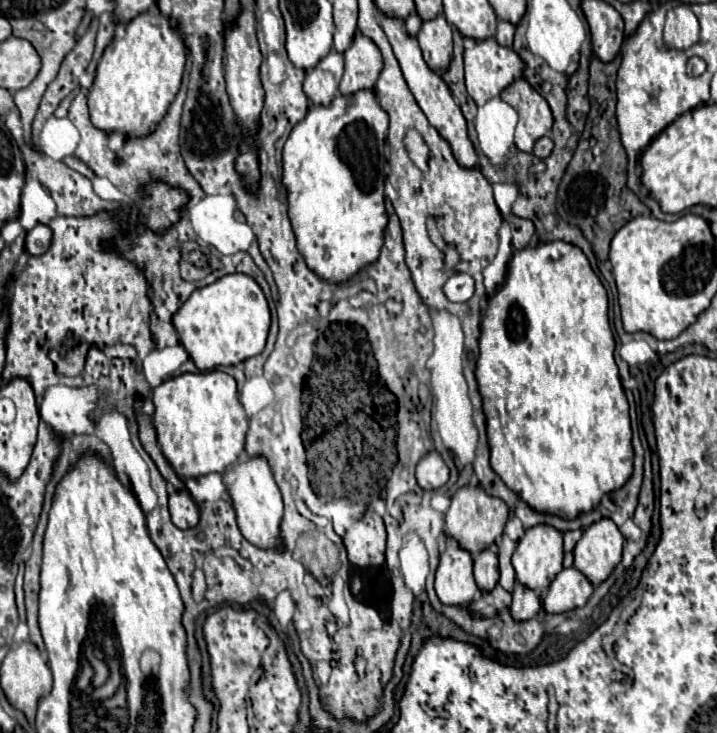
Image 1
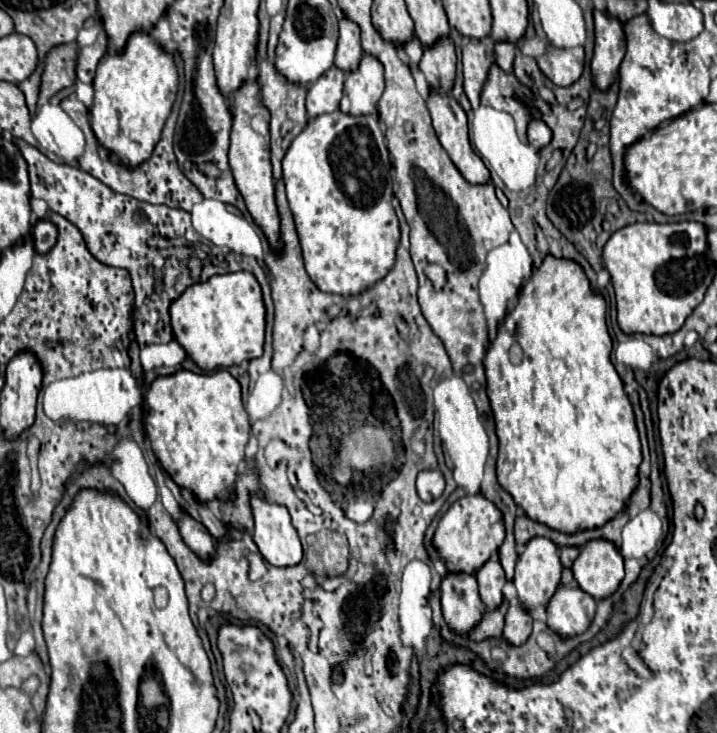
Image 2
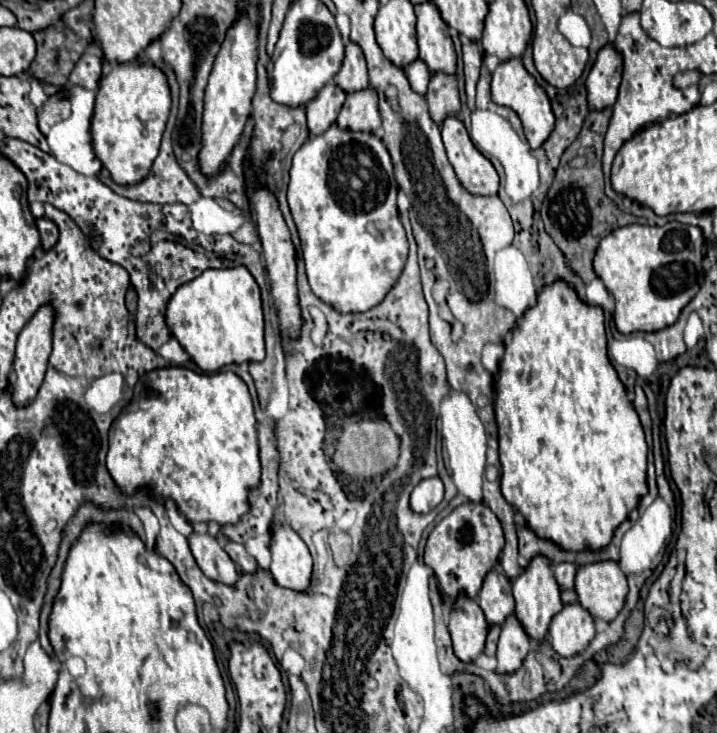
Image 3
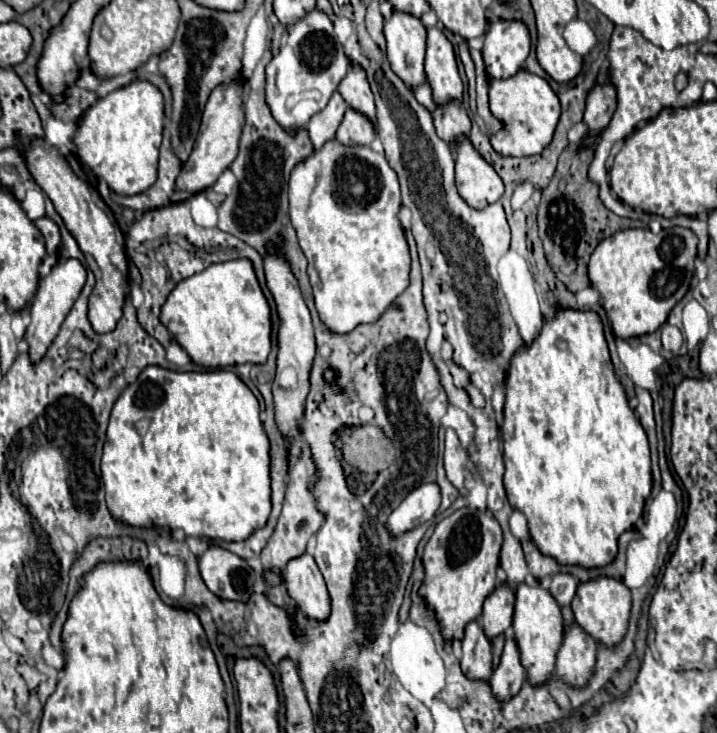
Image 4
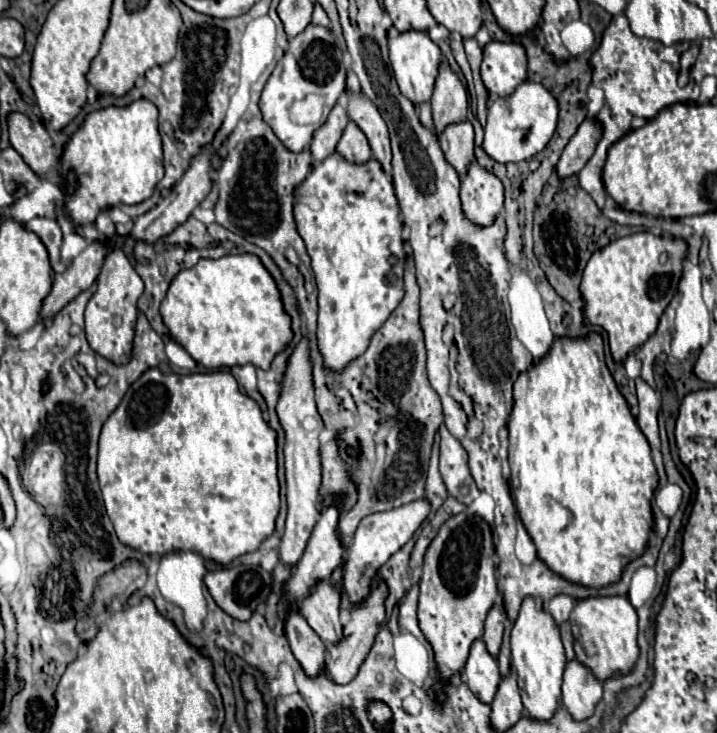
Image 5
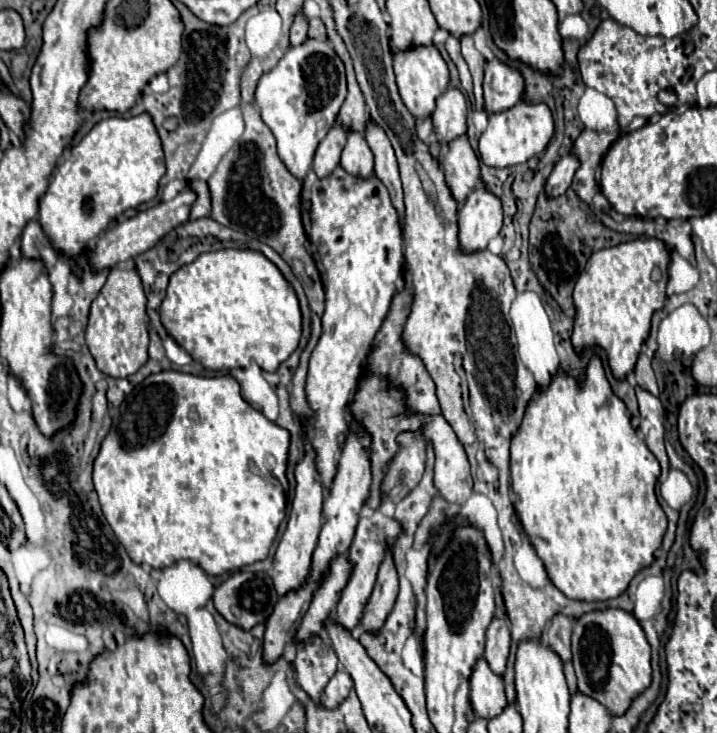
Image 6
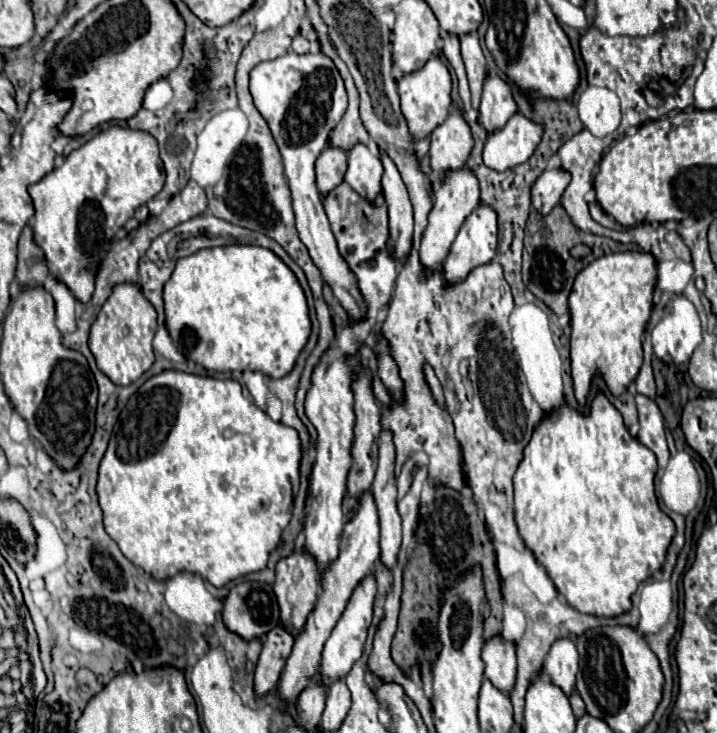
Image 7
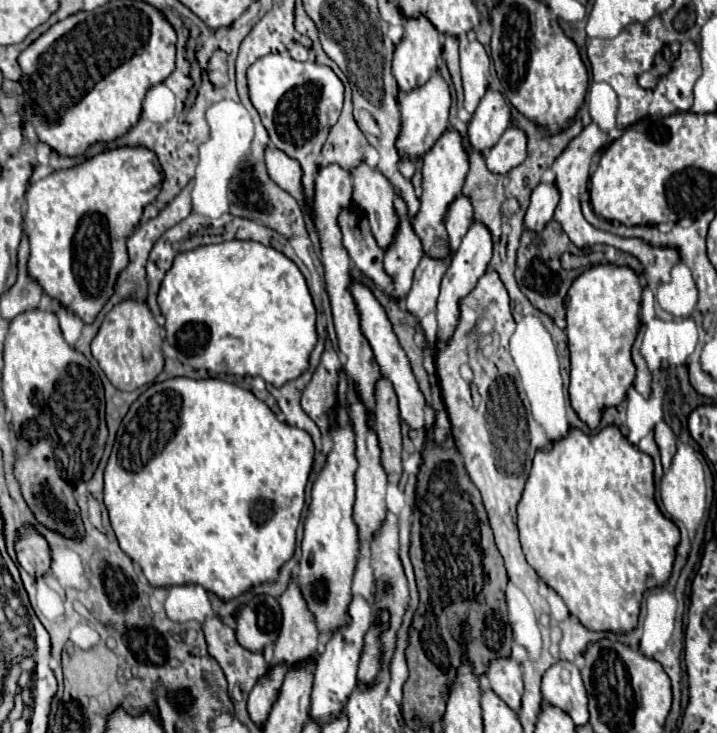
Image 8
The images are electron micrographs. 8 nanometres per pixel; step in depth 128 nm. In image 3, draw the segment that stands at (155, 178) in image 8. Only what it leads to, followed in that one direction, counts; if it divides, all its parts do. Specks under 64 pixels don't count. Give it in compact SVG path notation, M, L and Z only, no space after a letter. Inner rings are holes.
M116 64L100 80L90 130L94 152L104 168L108 168L112 180L118 184L136 184L150 172L158 156L170 104L172 96L166 74L154 64Z

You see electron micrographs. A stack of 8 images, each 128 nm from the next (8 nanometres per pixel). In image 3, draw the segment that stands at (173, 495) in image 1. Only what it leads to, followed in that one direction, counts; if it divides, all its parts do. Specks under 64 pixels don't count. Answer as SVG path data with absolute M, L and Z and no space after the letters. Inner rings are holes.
M192 532L188 536L188 544L190 544L190 550L192 550L200 570L208 578L220 580L220 582L228 582L228 584L236 582L236 578L240 576L240 570L230 560L230 556L224 552L224 548L222 548L218 538L214 538L210 534Z

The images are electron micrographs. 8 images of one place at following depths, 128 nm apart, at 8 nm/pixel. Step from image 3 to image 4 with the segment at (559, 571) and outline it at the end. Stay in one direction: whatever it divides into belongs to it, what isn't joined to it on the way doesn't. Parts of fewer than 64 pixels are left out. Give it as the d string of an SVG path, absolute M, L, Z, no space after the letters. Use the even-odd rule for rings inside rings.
M558 572L558 574L552 576L550 592L552 592L552 596L556 598L556 602L558 602L560 606L564 606L564 604L570 604L570 602L572 602L574 592L576 592L576 586L578 586L578 580L576 580L572 574Z

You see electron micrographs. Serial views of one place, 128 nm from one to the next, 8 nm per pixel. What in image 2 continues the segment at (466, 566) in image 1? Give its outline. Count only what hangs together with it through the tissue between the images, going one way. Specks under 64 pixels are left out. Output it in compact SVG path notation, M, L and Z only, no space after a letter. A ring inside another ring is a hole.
M446 572L440 586L442 612L448 626L460 634L468 634L480 622L484 604L478 596L478 584L472 574Z

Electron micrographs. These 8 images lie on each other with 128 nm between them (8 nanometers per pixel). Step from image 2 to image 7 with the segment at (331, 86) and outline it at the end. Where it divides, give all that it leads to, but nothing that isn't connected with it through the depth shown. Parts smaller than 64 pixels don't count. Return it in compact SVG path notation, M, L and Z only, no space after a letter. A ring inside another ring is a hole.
M328 144L316 160L316 184L320 194L328 194L332 188L336 188L344 178L344 170L346 150Z

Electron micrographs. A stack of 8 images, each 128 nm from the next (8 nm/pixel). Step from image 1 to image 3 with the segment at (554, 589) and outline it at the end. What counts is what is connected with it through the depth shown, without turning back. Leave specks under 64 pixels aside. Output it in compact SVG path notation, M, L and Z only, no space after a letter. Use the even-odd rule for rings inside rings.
M580 602L564 604L564 608L552 618L548 638L560 656L574 656L582 652L596 634L592 614L580 606Z

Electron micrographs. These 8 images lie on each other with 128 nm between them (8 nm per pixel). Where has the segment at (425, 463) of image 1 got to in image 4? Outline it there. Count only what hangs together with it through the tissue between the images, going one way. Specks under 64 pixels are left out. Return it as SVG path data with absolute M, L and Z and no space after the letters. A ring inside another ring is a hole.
M436 482L418 486L404 498L404 502L388 516L388 530L392 534L402 534L404 530L416 528L434 518L440 506L440 488Z

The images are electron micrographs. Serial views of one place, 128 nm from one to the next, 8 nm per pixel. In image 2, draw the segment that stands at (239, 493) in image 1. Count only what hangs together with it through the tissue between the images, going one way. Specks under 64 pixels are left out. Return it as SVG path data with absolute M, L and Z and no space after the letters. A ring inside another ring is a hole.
M250 492L250 508L254 516L254 542L266 562L274 566L292 566L302 560L302 544L290 522L286 506Z

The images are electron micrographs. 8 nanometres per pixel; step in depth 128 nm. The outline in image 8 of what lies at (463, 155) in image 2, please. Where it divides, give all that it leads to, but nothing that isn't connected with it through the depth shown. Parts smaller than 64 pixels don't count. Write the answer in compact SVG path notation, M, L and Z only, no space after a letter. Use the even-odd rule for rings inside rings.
M474 220L468 234L462 238L462 244L456 250L450 268L446 270L446 274L442 278L442 288L440 288L440 296L438 296L438 338L440 340L448 340L452 336L452 326L456 326L458 300L464 294L468 294L472 290L472 286L476 284L476 280L486 272L490 258L492 258L492 234L482 222Z

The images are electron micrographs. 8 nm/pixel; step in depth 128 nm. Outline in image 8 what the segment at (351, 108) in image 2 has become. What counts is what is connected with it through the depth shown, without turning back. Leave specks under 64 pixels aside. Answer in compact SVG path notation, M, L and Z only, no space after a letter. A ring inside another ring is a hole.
M360 162L352 170L352 182L354 182L352 200L366 212L376 240L380 242L382 248L386 248L388 242L392 242L398 226L396 214L392 210L394 198L392 184L380 170L368 166L366 162Z

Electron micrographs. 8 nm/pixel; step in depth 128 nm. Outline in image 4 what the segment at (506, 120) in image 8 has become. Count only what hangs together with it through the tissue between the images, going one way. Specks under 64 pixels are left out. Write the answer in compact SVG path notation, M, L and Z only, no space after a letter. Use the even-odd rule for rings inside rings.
M498 18L484 36L484 64L490 78L508 78L524 66L530 52L530 32L522 20Z

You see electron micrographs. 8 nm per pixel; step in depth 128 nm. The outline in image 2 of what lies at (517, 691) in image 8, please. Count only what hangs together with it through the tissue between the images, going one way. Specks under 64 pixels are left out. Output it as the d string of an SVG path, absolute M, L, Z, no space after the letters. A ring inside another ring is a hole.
M488 560L482 568L476 570L476 580L480 586L480 598L488 610L494 610L502 602L502 588L506 584L504 570L498 560Z

